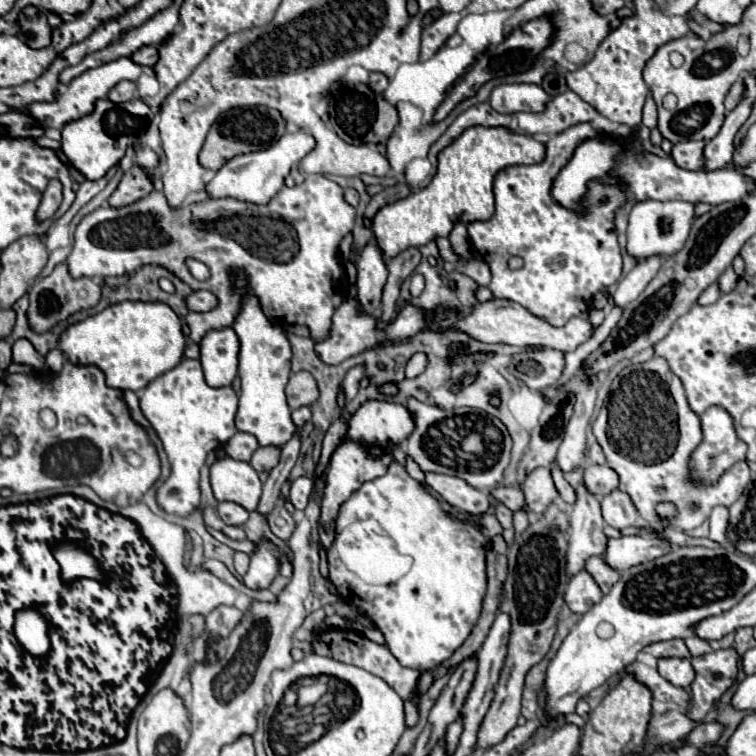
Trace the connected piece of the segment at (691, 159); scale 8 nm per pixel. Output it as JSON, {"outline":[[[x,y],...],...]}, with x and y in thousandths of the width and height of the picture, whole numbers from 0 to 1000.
{"outline":[[[902,188],[889,193],[889,212],[894,220],[905,225],[926,225],[926,201],[931,198],[931,188]]]}

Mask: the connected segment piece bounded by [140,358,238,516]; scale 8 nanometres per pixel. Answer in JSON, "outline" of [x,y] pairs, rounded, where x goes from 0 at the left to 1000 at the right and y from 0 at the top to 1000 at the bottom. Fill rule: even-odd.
{"outline":[[[241,474],[235,484],[212,495],[188,516],[185,542],[212,579],[228,619],[222,635],[206,648],[206,664],[220,680],[251,683],[265,675],[265,619],[275,598],[296,590],[310,577],[312,540],[315,524],[307,511],[275,511],[265,476],[251,474]],[[228,648],[233,648],[233,653],[225,653]]]}

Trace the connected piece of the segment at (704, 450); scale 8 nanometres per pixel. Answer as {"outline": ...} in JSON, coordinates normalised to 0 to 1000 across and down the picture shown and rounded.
{"outline":[[[939,537],[926,550],[926,556],[929,556],[929,566],[931,566],[931,582],[921,593],[921,598],[915,598],[915,608],[913,608],[915,630],[921,630],[923,635],[931,635],[931,638],[947,638],[968,614],[974,614],[976,608],[987,608],[987,587],[974,577],[971,556],[958,540]]]}

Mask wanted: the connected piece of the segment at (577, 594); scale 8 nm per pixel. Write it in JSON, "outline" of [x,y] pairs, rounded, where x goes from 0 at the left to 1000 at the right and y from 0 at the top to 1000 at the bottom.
{"outline":[[[770,754],[770,757],[765,757],[762,762],[754,765],[751,780],[746,786],[746,794],[749,794],[749,799],[754,802],[757,810],[772,812],[788,796],[796,794],[796,783],[794,783],[788,767],[775,754]]]}

